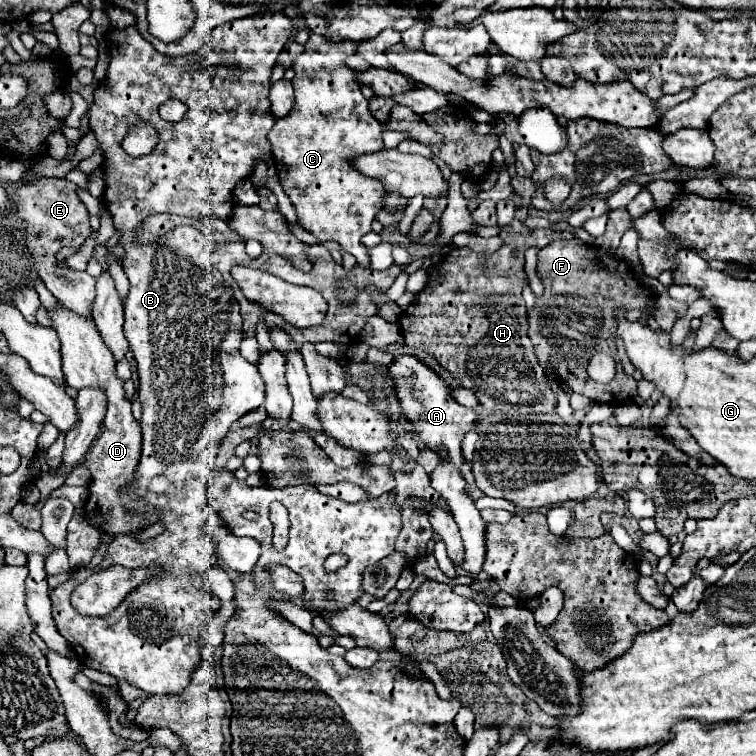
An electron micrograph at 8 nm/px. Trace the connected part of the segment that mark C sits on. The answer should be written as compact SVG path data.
M310 34L306 43L306 53L302 53L292 62L292 68L296 72L292 86L294 86L294 106L286 118L278 118L272 130L268 132L268 140L272 144L272 156L274 166L278 170L280 184L294 204L296 210L296 222L314 234L318 242L334 240L342 246L344 252L352 254L356 262L362 268L368 268L368 254L366 246L360 244L360 238L370 232L370 224L376 216L376 212L382 208L382 196L384 186L382 182L376 182L374 178L366 178L358 174L352 166L348 166L348 160L356 154L370 154L376 150L382 150L382 124L370 114L368 100L364 98L358 82L354 82L354 70L344 66L344 60L354 54L354 48L358 44L354 42L326 42L326 38L318 34Z

